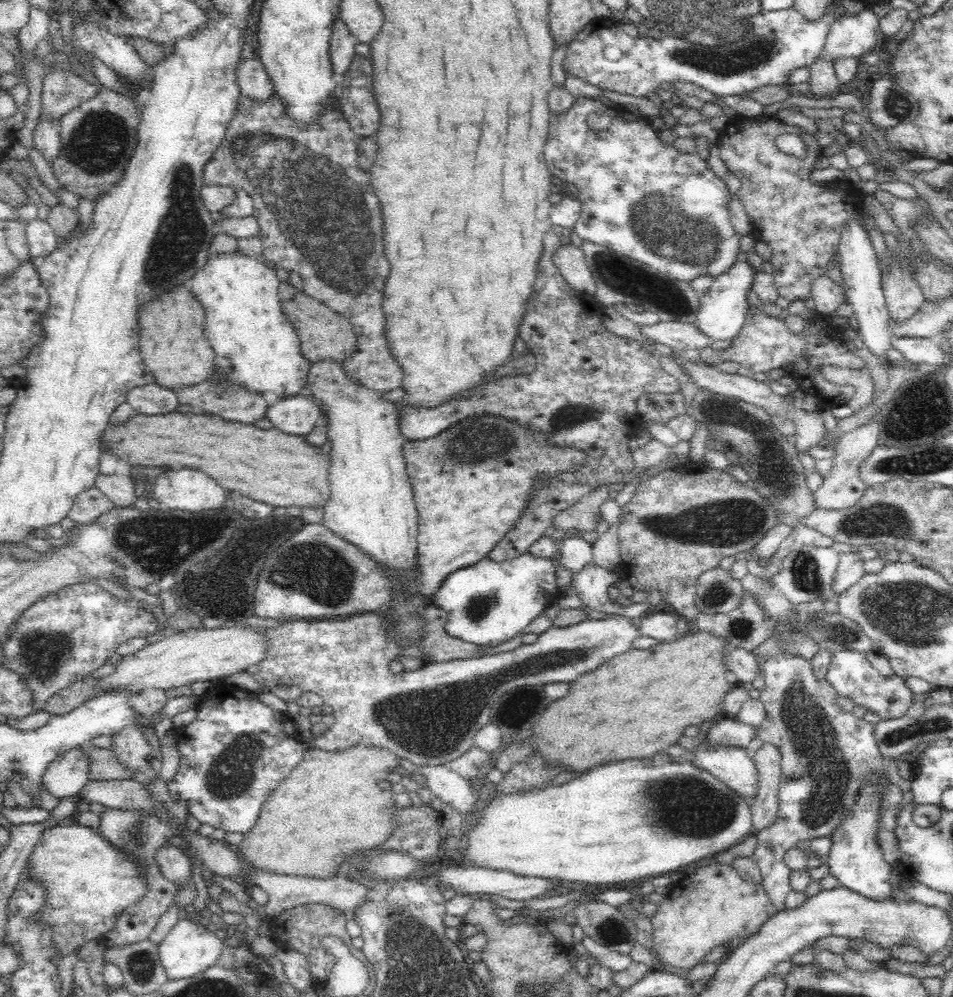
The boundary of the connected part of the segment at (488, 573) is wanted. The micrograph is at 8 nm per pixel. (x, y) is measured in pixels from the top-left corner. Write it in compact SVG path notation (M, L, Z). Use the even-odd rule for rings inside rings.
M570 537L562 540L560 558L545 559L524 553L518 558L504 562L494 562L488 558L482 559L472 566L466 566L448 574L448 577L444 578L441 583L440 589L430 596L430 602L447 613L448 622L444 626L444 631L450 636L478 646L495 647L511 640L518 632L523 632L522 629L528 626L538 614L553 603L557 603L557 600L560 599L560 589L556 583L557 569L562 567L573 574L578 574L580 570L590 566L592 550L593 546L586 540Z

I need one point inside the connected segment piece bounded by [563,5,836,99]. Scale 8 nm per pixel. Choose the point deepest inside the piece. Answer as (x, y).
(780, 41)

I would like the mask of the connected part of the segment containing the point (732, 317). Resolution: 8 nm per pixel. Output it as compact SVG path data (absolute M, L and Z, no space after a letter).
M745 259L738 260L726 272L714 277L708 290L698 293L699 312L694 325L710 337L711 344L717 340L732 340L743 327L749 308L746 292L751 288L754 274L756 270Z

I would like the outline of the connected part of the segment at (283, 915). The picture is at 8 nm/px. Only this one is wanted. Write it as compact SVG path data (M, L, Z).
M308 902L308 904L302 904L302 906L296 906L292 909L284 909L280 914L272 916L272 919L267 919L267 921L269 922L270 936L278 945L300 951L300 953L304 955L304 960L308 961L308 971L310 971L312 978L314 977L315 980L320 979L324 981L333 969L333 954L328 953L320 944L326 934L337 934L348 944L348 948L350 948L352 952L356 952L356 956L362 954L360 950L356 950L354 945L352 945L353 938L350 937L350 934L346 931L347 920L345 914L338 912L337 909L327 904Z

